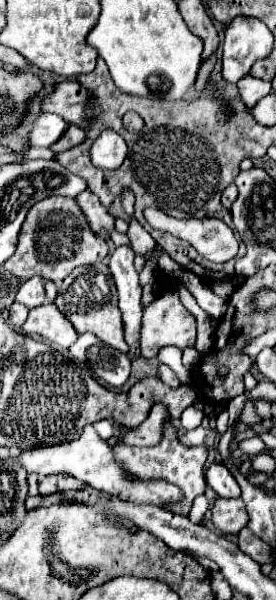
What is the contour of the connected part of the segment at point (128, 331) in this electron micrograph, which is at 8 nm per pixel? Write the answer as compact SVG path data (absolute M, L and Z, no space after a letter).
M117 247L109 257L109 271L115 279L117 291L119 291L119 309L123 313L125 323L125 339L131 347L129 357L133 359L135 343L139 339L139 327L141 327L141 285L139 285L139 273L133 265L135 253L129 247Z

